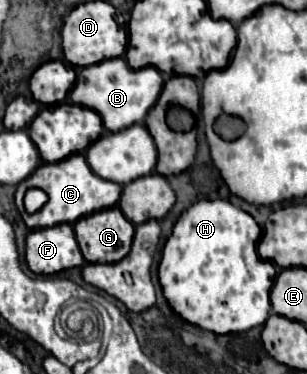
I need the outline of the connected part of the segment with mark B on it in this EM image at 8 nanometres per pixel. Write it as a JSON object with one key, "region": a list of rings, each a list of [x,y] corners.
{"region":[[[115,57],[101,61],[97,65],[83,67],[77,75],[75,87],[71,91],[71,101],[89,109],[95,109],[107,131],[117,133],[119,129],[125,129],[127,125],[143,123],[151,105],[159,99],[159,93],[163,89],[163,75],[155,67],[145,67],[145,69],[131,69],[125,59]]]}

